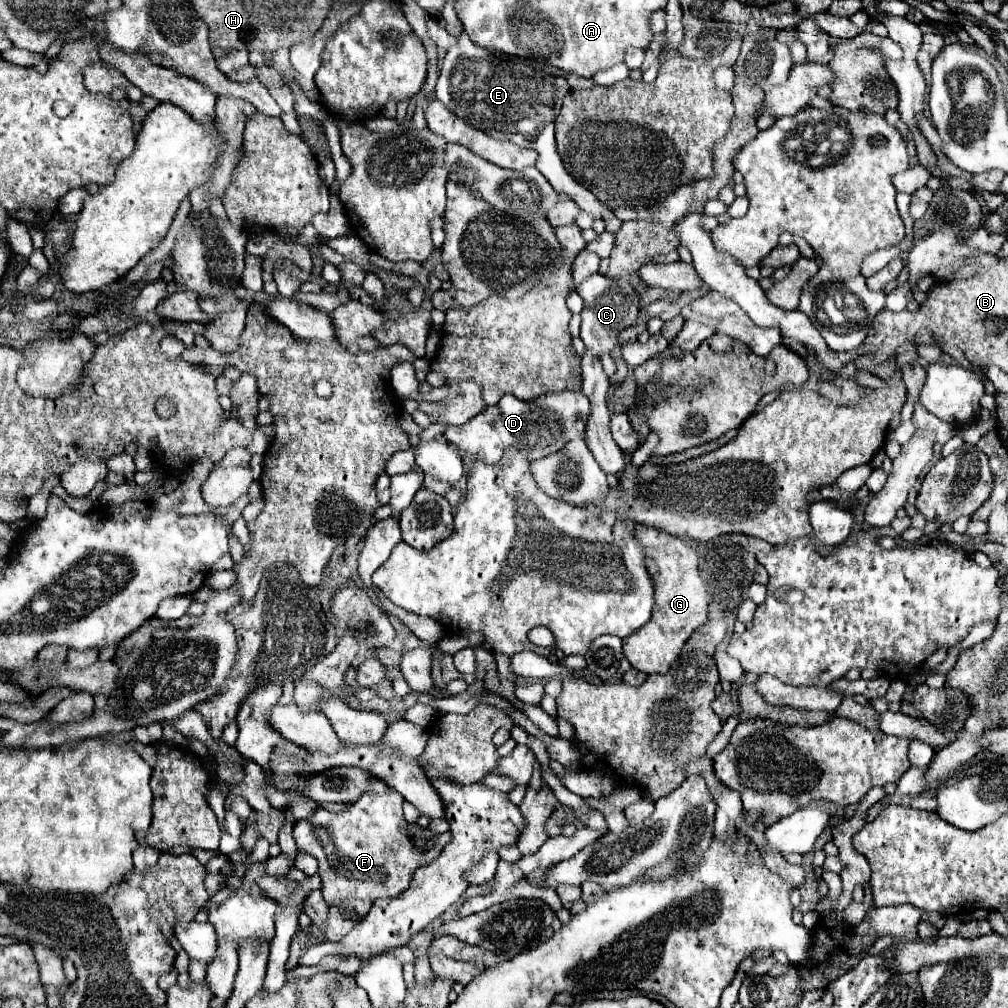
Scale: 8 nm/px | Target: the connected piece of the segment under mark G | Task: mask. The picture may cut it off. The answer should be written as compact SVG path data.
M642 524L634 528L634 538L644 548L646 570L654 582L656 596L650 624L644 624L638 632L634 632L634 636L626 636L624 654L628 662L640 672L666 674L670 664L678 658L684 642L708 618L706 586L698 574L698 556L684 540Z

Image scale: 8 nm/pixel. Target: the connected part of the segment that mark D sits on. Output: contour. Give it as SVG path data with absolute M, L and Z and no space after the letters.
M580 390L548 392L528 402L506 394L496 406L488 406L478 416L474 416L468 424L452 426L444 434L448 442L458 446L460 452L470 456L480 454L486 464L496 464L502 458L504 450L508 448L522 450L526 452L528 460L536 460L562 450L568 440L574 440L574 438L586 440L584 428L586 428L588 416L590 416L590 400Z

